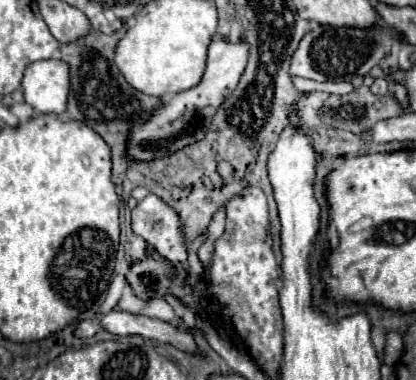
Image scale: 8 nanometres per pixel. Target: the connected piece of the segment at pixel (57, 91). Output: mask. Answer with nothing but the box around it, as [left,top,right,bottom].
[22,59,70,115]

